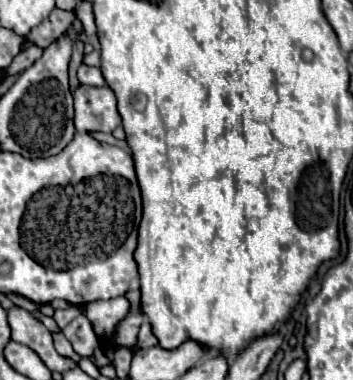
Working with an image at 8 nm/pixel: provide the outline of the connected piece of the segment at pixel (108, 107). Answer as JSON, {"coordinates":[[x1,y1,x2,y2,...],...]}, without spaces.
{"coordinates":[[80,86,76,90,76,130,100,130,112,132,120,124,120,114,116,110,116,96,108,86,92,88]]}

